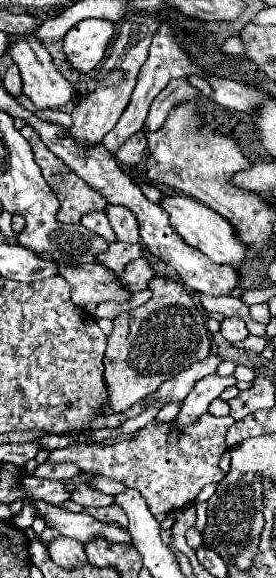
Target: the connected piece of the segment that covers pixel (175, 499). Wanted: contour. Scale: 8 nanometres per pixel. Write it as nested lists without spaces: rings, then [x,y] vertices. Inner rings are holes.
[[[205,413],[195,425],[187,427],[177,445],[167,443],[167,433],[171,423],[147,425],[135,439],[121,441],[111,447],[103,445],[71,445],[65,449],[53,449],[49,453],[49,463],[75,463],[81,473],[111,477],[125,487],[139,489],[145,497],[149,511],[153,513],[171,513],[195,501],[199,491],[209,483],[219,483],[225,473],[219,467],[221,455],[227,451],[225,433],[235,423],[233,417],[213,417]]]

